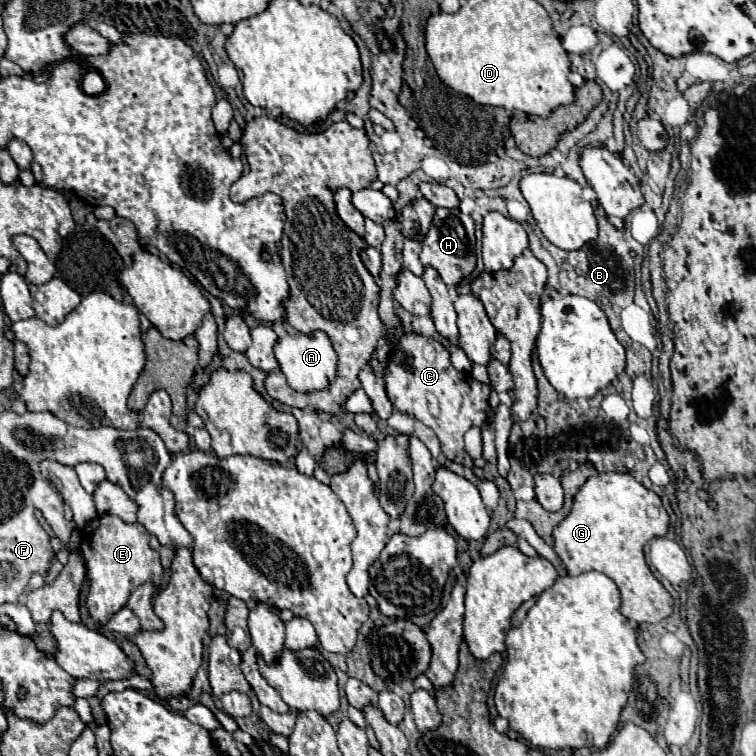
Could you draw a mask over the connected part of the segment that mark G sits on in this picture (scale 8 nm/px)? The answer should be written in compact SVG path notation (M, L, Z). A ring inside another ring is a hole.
M600 473L588 477L586 483L574 495L570 513L552 531L554 539L552 547L556 555L562 559L568 575L580 575L584 571L600 571L606 577L610 577L620 589L622 597L620 613L626 619L636 623L658 623L672 613L672 597L648 569L642 549L646 541L650 541L656 535L666 535L666 531L668 531L668 513L654 491L646 489L630 473Z

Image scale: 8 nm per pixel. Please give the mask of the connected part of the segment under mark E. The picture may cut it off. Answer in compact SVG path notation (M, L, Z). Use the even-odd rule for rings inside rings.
M114 515L96 517L82 529L80 553L86 563L86 581L88 581L86 607L92 619L106 623L116 611L120 611L126 605L128 595L146 581L160 585L164 569L160 565L158 551L150 549L148 539L150 533L140 523L128 525Z

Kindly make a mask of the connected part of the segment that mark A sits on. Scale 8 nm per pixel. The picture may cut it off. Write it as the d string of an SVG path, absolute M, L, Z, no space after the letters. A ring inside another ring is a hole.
M324 331L288 333L276 341L274 355L276 355L276 361L282 369L282 373L288 379L288 385L296 391L324 389L324 387L328 387L328 383L332 383L332 379L336 375L336 353Z

